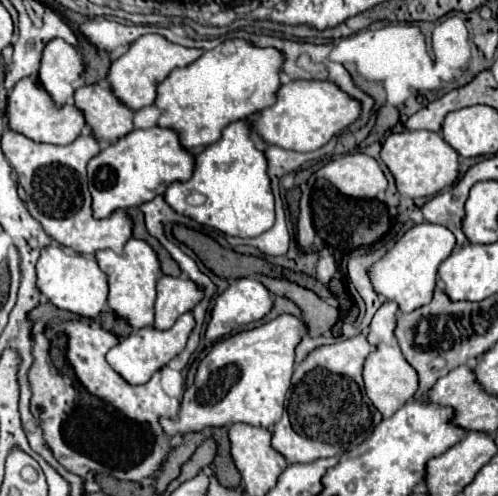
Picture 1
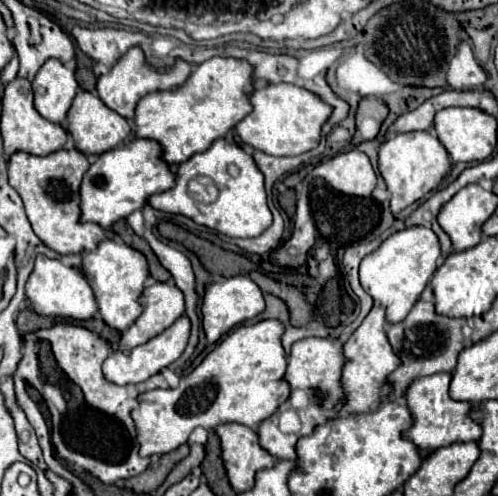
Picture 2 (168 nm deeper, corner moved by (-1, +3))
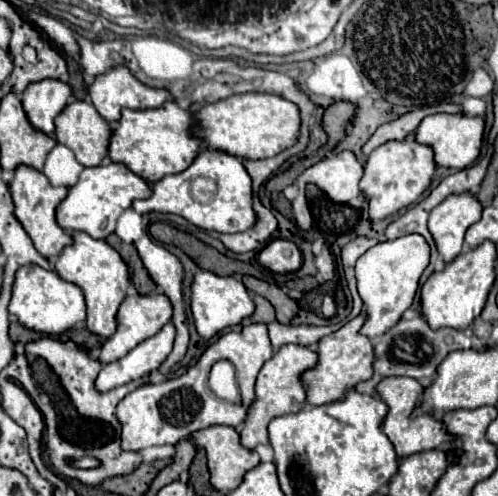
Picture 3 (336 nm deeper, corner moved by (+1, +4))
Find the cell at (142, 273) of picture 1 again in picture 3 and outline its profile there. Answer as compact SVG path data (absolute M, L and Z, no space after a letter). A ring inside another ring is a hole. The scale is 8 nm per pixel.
M75 232L73 244L61 252L55 268L57 268L57 274L61 274L61 278L77 284L85 292L87 328L103 338L113 336L117 330L119 304L125 300L127 288L131 286L129 268L119 256L119 252L111 248L105 240L95 240L85 232Z

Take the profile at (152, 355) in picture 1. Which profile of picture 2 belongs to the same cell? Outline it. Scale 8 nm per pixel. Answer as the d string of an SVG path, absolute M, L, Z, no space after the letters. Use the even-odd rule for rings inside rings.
M183 315L179 317L169 329L165 329L163 333L159 333L157 337L149 339L145 345L139 345L135 349L131 349L131 353L121 353L121 351L113 351L107 361L103 363L103 375L107 381L115 383L115 385L129 385L129 383L141 383L145 379L149 379L151 375L159 373L163 367L167 367L169 363L173 363L185 349L189 339L189 319Z

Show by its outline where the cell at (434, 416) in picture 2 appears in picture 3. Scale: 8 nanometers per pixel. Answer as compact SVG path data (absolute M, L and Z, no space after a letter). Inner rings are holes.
M391 376L391 378L385 378L385 380L381 380L377 384L379 396L389 406L389 414L387 414L385 422L383 422L383 432L393 442L399 458L405 458L405 456L411 456L411 454L417 454L417 452L423 452L423 450L433 450L433 448L439 448L439 446L447 446L447 444L457 440L453 434L449 434L445 430L445 424L441 420L435 420L431 414L413 416L415 408L419 406L419 400L423 396L423 390L425 388L415 378Z

